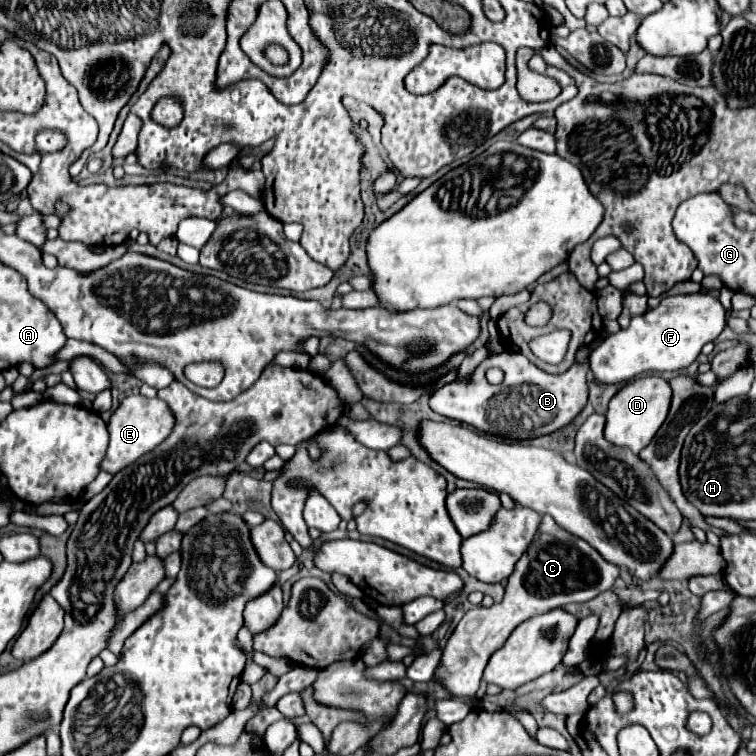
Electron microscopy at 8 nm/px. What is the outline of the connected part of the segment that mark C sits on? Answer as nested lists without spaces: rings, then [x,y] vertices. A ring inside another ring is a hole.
[[[543,515],[541,529],[537,529],[533,545],[529,545],[509,577],[503,601],[491,605],[489,609],[481,609],[481,605],[477,605],[469,609],[457,623],[435,669],[437,683],[441,683],[441,687],[453,697],[473,697],[479,689],[479,681],[489,657],[505,643],[519,623],[559,605],[585,603],[611,589],[617,577],[619,569],[607,563],[589,543],[561,529],[553,517]]]

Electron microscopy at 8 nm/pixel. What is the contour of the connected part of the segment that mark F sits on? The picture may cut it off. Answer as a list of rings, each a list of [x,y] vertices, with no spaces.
[[[705,291],[705,293],[693,293],[693,295],[675,295],[675,297],[663,297],[659,307],[647,309],[643,315],[637,315],[631,319],[631,325],[607,335],[599,347],[591,353],[591,371],[599,383],[621,383],[629,381],[641,373],[663,373],[663,371],[679,371],[689,367],[701,353],[701,347],[709,341],[715,341],[719,333],[725,327],[725,307],[719,303],[719,299]]]

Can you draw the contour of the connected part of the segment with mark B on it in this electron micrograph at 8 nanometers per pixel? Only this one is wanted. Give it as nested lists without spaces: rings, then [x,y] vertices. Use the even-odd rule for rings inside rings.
[[[503,351],[501,355],[491,355],[485,359],[469,381],[465,383],[449,383],[435,391],[429,399],[429,405],[435,413],[467,423],[479,431],[499,435],[505,439],[535,439],[547,433],[553,433],[565,425],[569,425],[587,405],[589,399],[589,357],[581,363],[573,363],[561,375],[549,375],[535,367],[521,353]],[[499,367],[505,375],[501,385],[491,385],[485,377],[487,369]]]

